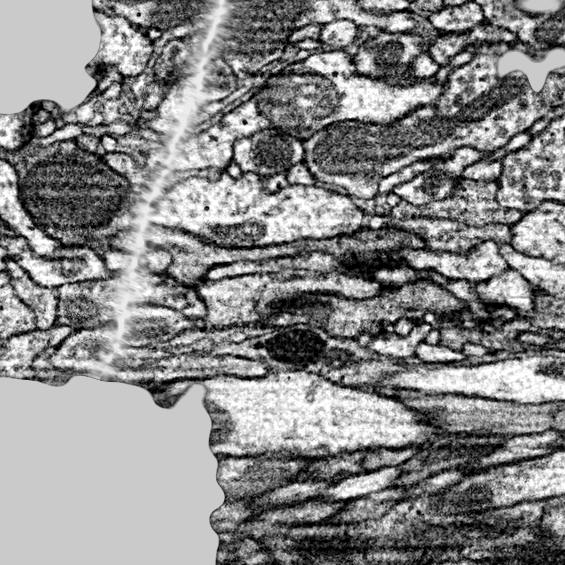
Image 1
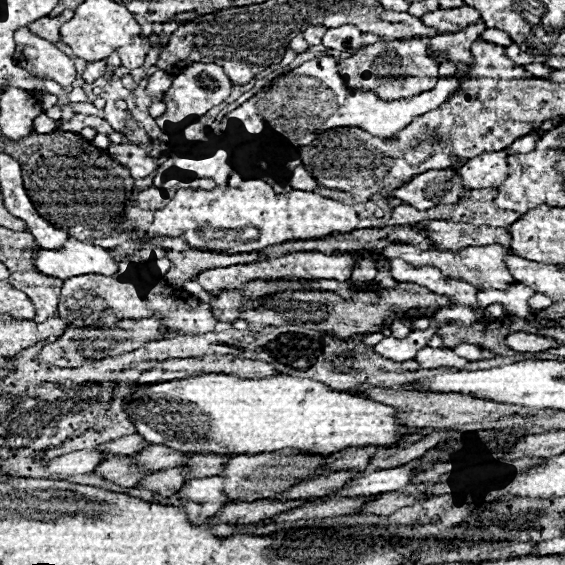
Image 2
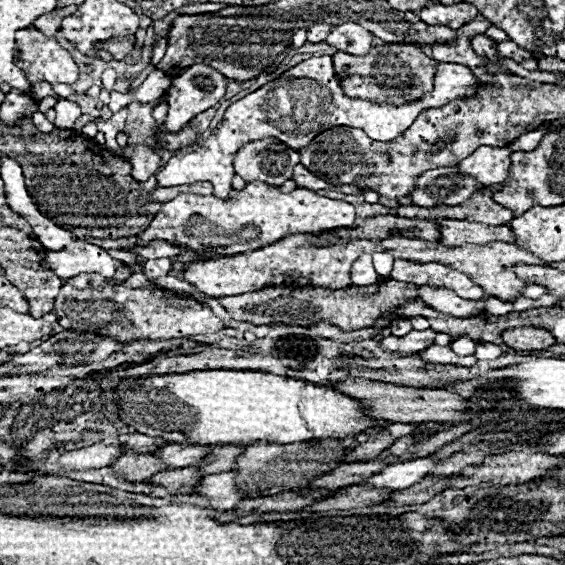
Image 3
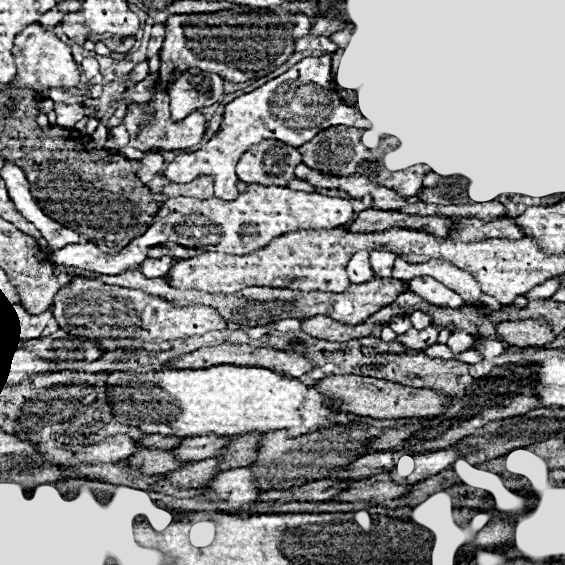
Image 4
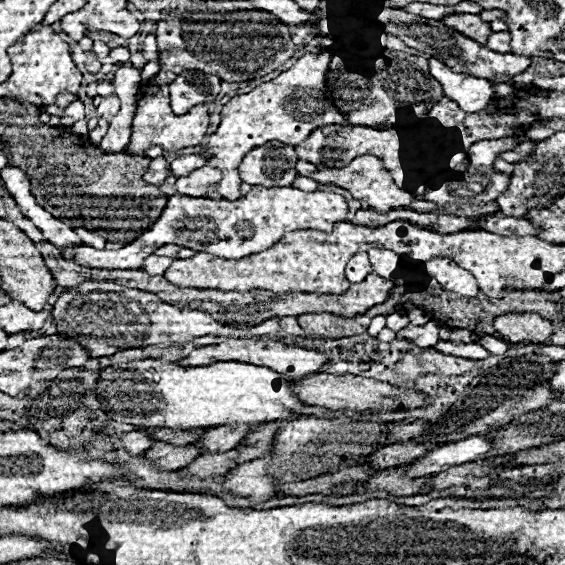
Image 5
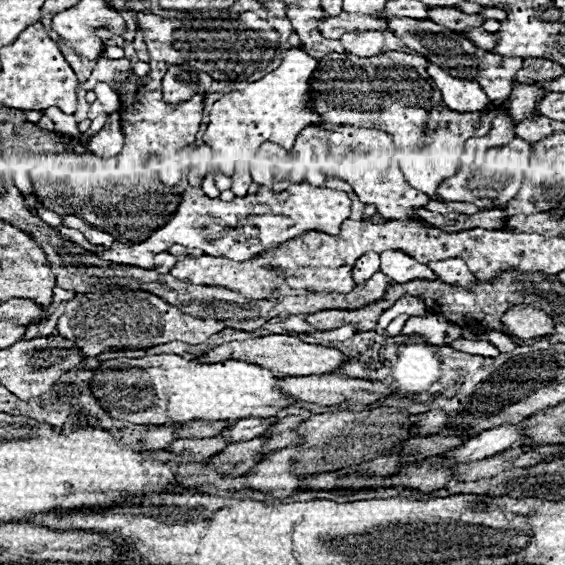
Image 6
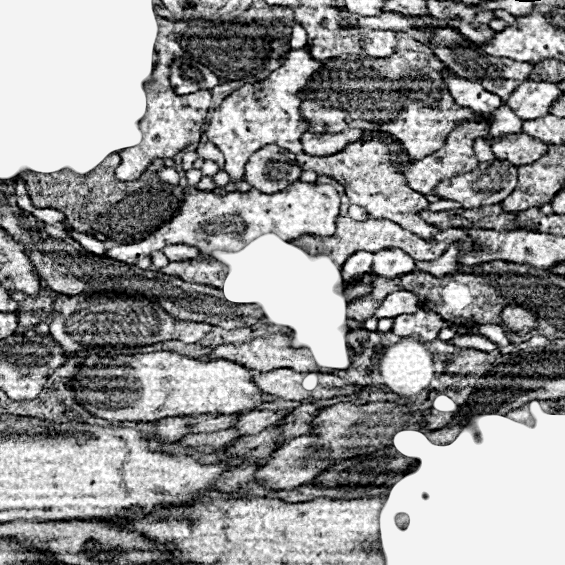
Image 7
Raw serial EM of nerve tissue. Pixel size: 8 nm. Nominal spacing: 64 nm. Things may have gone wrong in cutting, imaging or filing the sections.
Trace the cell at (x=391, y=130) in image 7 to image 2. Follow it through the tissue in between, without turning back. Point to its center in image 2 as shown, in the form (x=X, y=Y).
(x=399, y=69)

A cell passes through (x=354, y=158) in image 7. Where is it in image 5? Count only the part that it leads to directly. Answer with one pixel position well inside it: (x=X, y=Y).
(x=365, y=179)

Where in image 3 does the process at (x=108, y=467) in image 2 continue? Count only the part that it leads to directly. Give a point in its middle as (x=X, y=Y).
(x=133, y=468)

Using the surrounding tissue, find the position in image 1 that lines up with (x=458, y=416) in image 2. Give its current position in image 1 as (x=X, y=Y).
(x=460, y=410)

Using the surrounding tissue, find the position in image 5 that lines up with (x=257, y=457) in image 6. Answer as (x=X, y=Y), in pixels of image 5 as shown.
(x=250, y=457)

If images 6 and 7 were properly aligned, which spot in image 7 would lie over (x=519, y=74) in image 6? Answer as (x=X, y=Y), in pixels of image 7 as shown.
(x=526, y=74)

